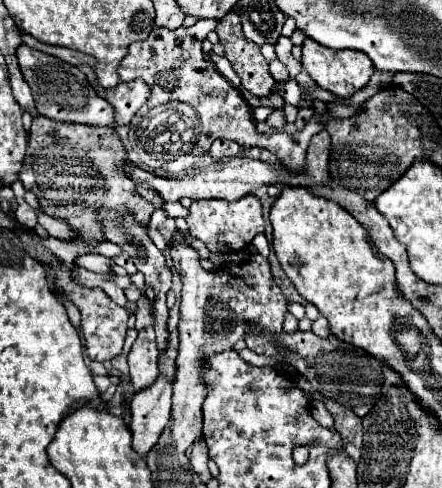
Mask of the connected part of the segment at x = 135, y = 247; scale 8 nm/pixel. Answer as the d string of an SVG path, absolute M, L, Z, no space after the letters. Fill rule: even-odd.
M104 210L104 212L100 212L100 220L102 220L102 226L104 226L104 236L106 236L110 242L120 244L120 246L124 248L124 252L134 260L136 268L146 276L146 284L154 288L154 294L156 294L156 304L154 304L156 342L158 342L158 348L164 350L164 348L166 348L166 340L168 340L168 328L166 328L166 318L168 318L166 292L168 292L170 286L172 286L172 270L168 268L164 254L162 254L162 252L154 246L154 242L148 238L146 228L140 226L140 224L136 224L130 214L120 214L120 212L112 212L112 210ZM118 222L122 222L120 228L118 228Z

